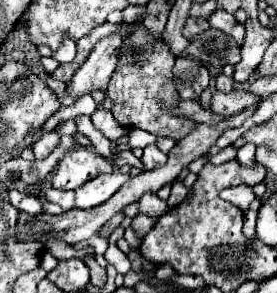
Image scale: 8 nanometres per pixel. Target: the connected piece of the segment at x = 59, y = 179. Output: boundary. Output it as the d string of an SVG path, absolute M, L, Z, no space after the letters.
M79 147L69 149L65 157L59 161L59 167L55 167L51 175L51 185L55 189L77 189L83 183L95 179L101 173L111 173L113 165L105 157L97 155L91 149Z

